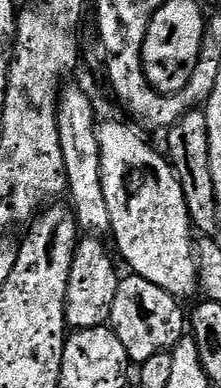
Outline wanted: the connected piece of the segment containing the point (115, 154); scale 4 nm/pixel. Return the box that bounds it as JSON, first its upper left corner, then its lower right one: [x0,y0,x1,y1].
[96,123,199,298]

